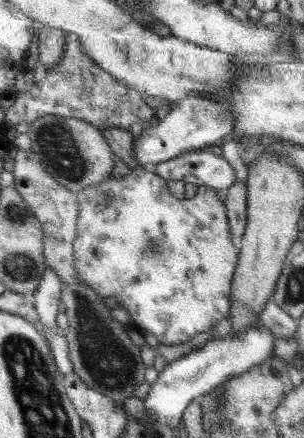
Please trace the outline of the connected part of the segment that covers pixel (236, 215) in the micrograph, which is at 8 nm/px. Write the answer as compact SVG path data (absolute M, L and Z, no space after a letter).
M235 182L224 191L224 206L232 238L239 242L247 226L247 183Z

